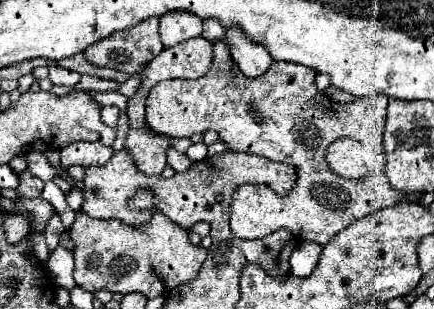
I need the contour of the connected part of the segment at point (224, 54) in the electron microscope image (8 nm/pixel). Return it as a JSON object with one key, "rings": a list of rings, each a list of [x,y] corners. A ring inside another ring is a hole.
{"rings":[[[212,43],[214,47],[214,55],[212,55],[212,65],[210,65],[210,71],[202,77],[202,79],[166,79],[164,83],[158,83],[150,89],[150,95],[148,95],[148,105],[146,105],[146,123],[156,131],[156,133],[162,133],[162,135],[170,135],[170,137],[192,137],[194,133],[204,133],[208,129],[216,131],[220,141],[226,143],[226,147],[230,151],[242,151],[242,153],[252,153],[252,155],[260,155],[260,157],[266,157],[270,161],[282,161],[282,163],[288,163],[296,169],[296,185],[292,187],[290,193],[286,193],[284,197],[282,195],[276,195],[270,188],[264,185],[252,185],[246,184],[239,187],[234,192],[234,199],[232,199],[232,207],[230,207],[230,227],[234,231],[234,235],[238,235],[240,239],[258,239],[258,237],[264,237],[264,235],[270,235],[274,233],[276,229],[284,227],[284,229],[290,229],[298,239],[306,239],[306,241],[316,241],[320,245],[328,243],[338,231],[342,231],[344,227],[348,227],[350,223],[354,223],[356,219],[376,211],[376,209],[382,209],[382,207],[390,207],[390,205],[396,205],[398,201],[404,201],[404,199],[412,199],[412,201],[418,201],[416,195],[406,195],[406,193],[400,193],[400,191],[394,191],[388,183],[388,177],[386,177],[386,149],[384,149],[384,133],[386,133],[386,117],[388,117],[388,107],[386,115],[386,105],[388,105],[388,97],[386,95],[374,95],[374,97],[362,97],[362,99],[354,99],[352,103],[334,103],[332,99],[328,99],[324,93],[318,93],[316,85],[314,85],[314,77],[316,73],[306,67],[306,65],[298,65],[298,63],[282,63],[282,61],[274,61],[270,65],[270,71],[266,71],[266,75],[260,75],[258,79],[246,79],[246,75],[242,75],[238,71],[238,67],[234,65],[234,61],[230,59],[230,53],[226,49],[226,43]],[[338,137],[350,137],[350,139],[356,139],[360,141],[362,145],[362,153],[364,153],[364,165],[366,165],[366,175],[362,175],[359,179],[342,179],[338,175],[334,175],[330,171],[330,167],[324,167],[324,149],[328,147],[328,143],[332,143],[334,139]]]}

